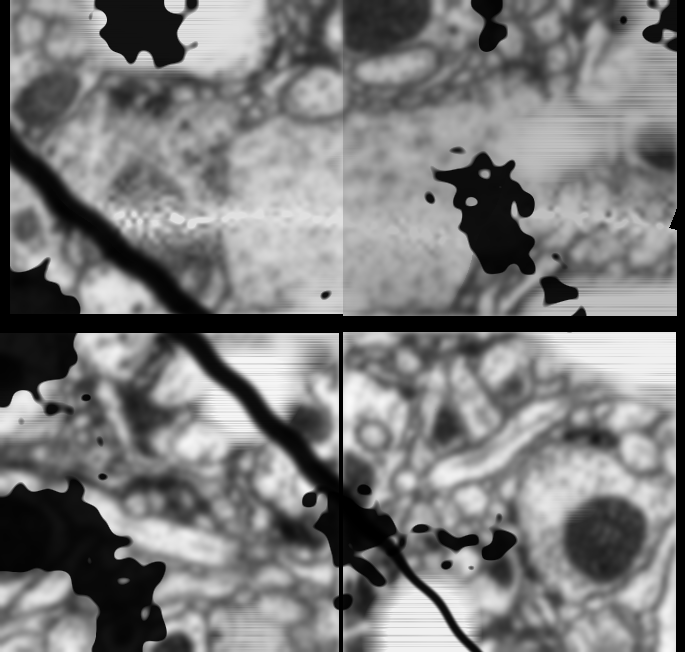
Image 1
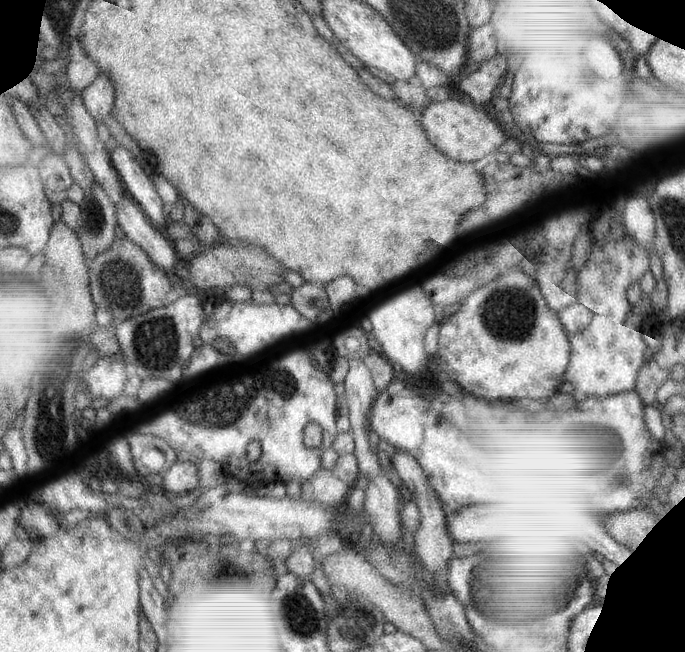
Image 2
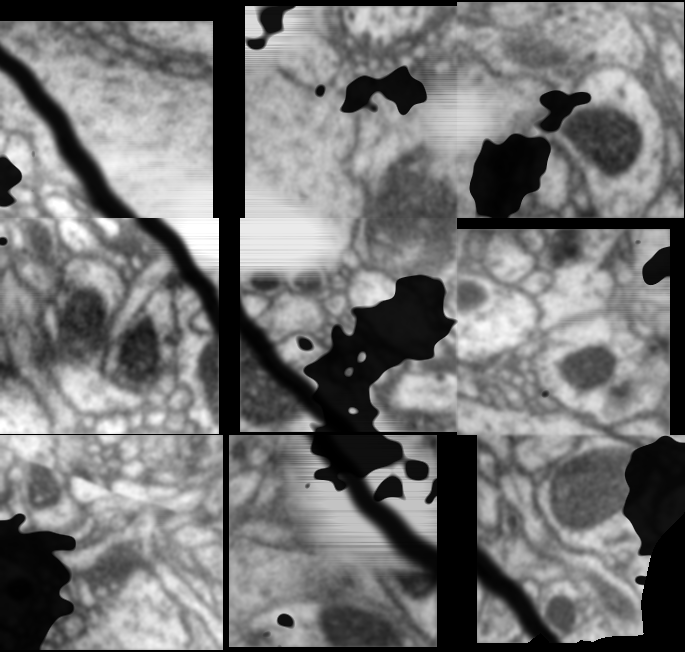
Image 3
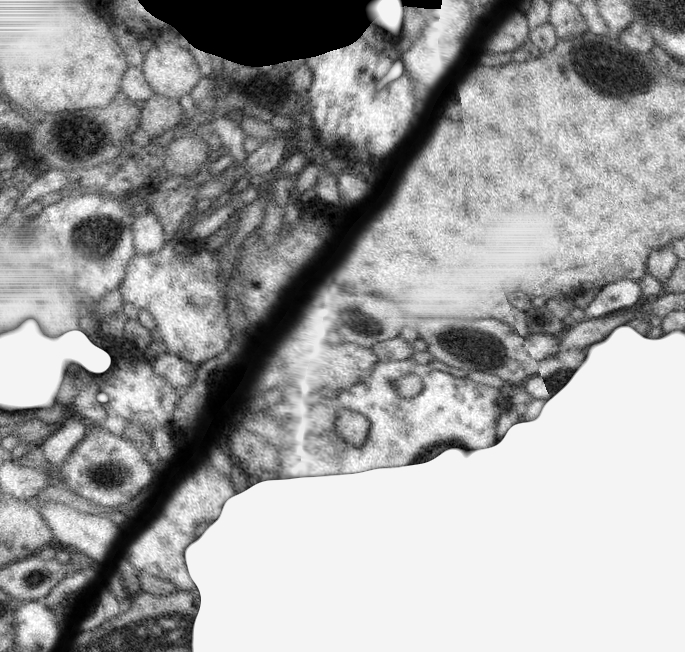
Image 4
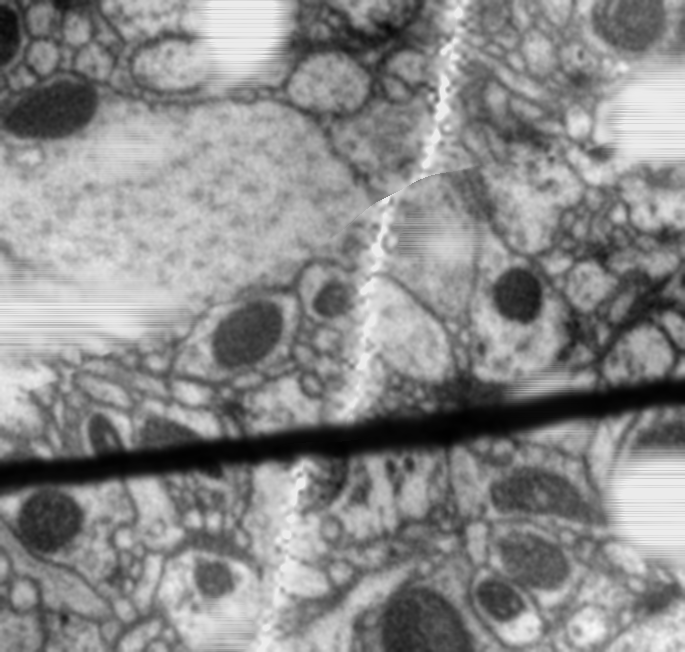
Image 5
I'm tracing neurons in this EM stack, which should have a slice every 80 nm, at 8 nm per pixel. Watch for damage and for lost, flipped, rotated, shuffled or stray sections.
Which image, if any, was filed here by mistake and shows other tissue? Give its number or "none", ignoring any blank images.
none

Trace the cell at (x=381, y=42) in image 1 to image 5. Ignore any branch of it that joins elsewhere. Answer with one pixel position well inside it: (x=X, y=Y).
(x=144, y=2)

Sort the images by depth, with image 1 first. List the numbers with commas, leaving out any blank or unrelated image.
1, 3, 2, 4, 5

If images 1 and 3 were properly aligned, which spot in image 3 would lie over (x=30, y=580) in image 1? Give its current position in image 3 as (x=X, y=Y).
(x=562, y=528)

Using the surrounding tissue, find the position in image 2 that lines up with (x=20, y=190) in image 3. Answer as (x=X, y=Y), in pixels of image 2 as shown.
(x=97, y=129)

